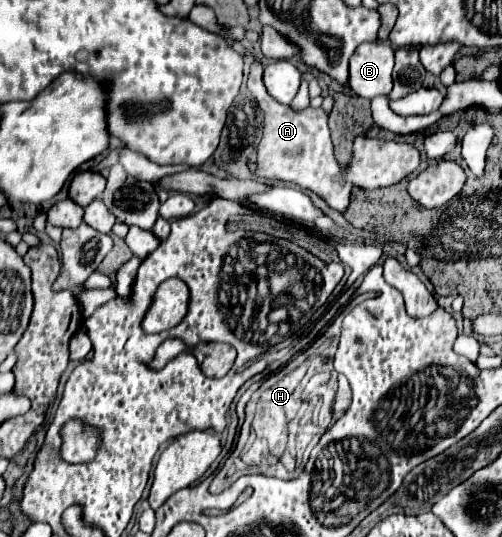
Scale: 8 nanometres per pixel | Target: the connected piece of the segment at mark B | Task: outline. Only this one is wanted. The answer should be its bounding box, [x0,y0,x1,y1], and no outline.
[349,43,393,99]

